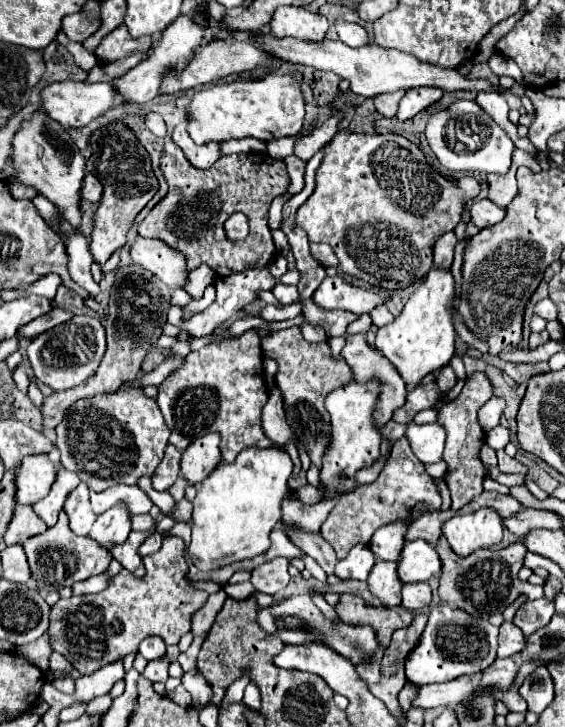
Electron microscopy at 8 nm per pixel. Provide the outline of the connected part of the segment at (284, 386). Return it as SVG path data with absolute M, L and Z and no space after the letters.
M299 327L273 331L269 337L263 339L263 351L273 357L279 365L275 373L275 383L283 395L283 407L287 415L287 423L291 425L295 437L307 449L311 463L321 467L321 455L329 443L329 415L323 407L325 395L345 383L353 381L353 373L341 355L333 355L327 343L309 343L303 339Z

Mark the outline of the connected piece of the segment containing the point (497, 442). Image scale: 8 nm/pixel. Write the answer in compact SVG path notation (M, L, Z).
M497 425L497 427L493 427L491 431L487 431L487 433L485 433L485 441L487 441L487 445L489 445L489 447L493 447L495 451L497 451L497 449L505 449L505 445L511 441L509 429L505 429L505 427Z

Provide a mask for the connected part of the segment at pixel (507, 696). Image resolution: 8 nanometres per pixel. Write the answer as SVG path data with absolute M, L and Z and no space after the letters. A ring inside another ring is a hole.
M511 687L511 691L503 691L501 701L509 707L509 711L527 711L527 703L521 699L517 687Z

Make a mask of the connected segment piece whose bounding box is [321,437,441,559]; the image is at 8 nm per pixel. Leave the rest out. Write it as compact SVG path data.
M403 437L395 441L383 471L371 485L361 485L357 491L339 497L337 505L321 527L321 537L335 549L337 559L345 559L353 545L367 543L381 525L395 523L397 519L403 523L411 523L411 509L419 503L425 505L425 511L441 509L441 497L437 493L437 487L433 485L433 479L427 475L425 465L413 455L407 439Z

